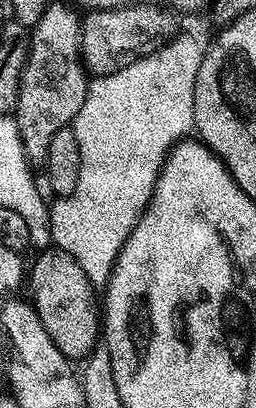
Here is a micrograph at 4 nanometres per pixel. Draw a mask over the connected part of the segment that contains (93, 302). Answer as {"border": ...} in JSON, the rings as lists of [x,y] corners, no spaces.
{"border":[[[45,248],[38,254],[41,255],[33,262],[31,305],[39,320],[43,320],[43,328],[47,328],[55,348],[65,358],[84,360],[99,342],[99,298],[93,295],[95,287],[87,280],[83,268],[79,268],[75,256],[56,248]]]}

